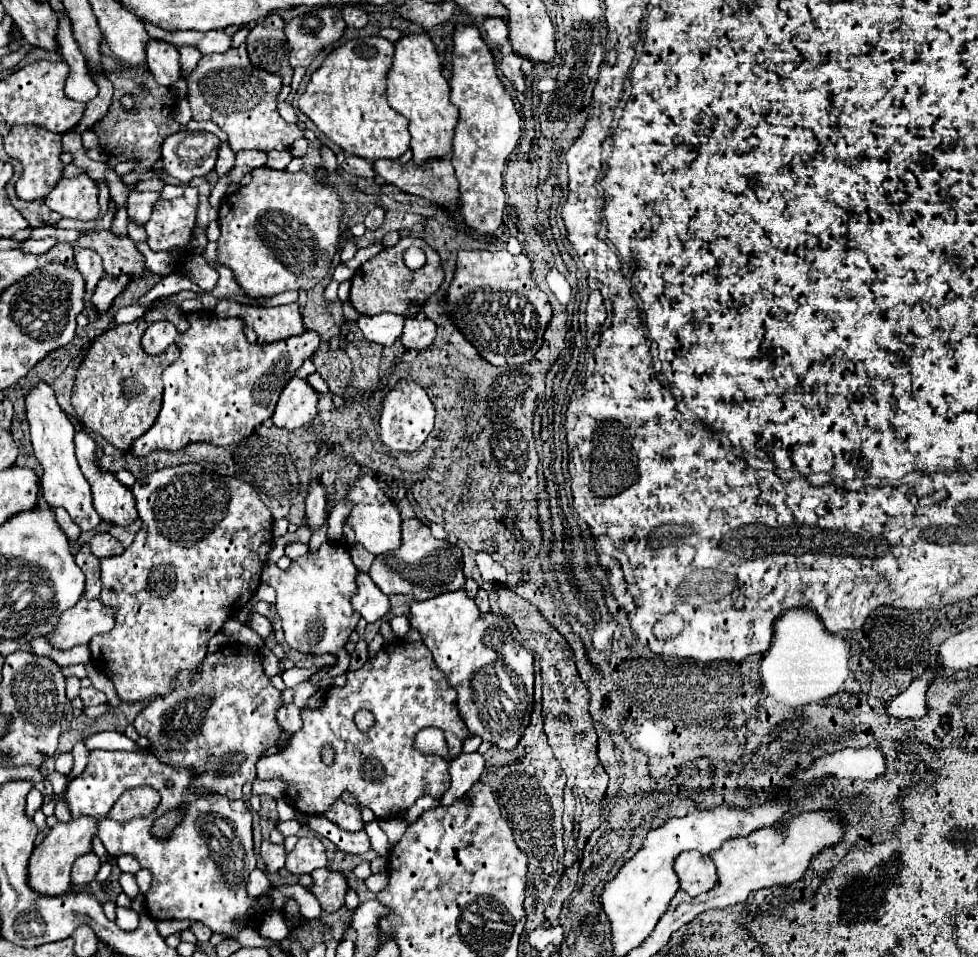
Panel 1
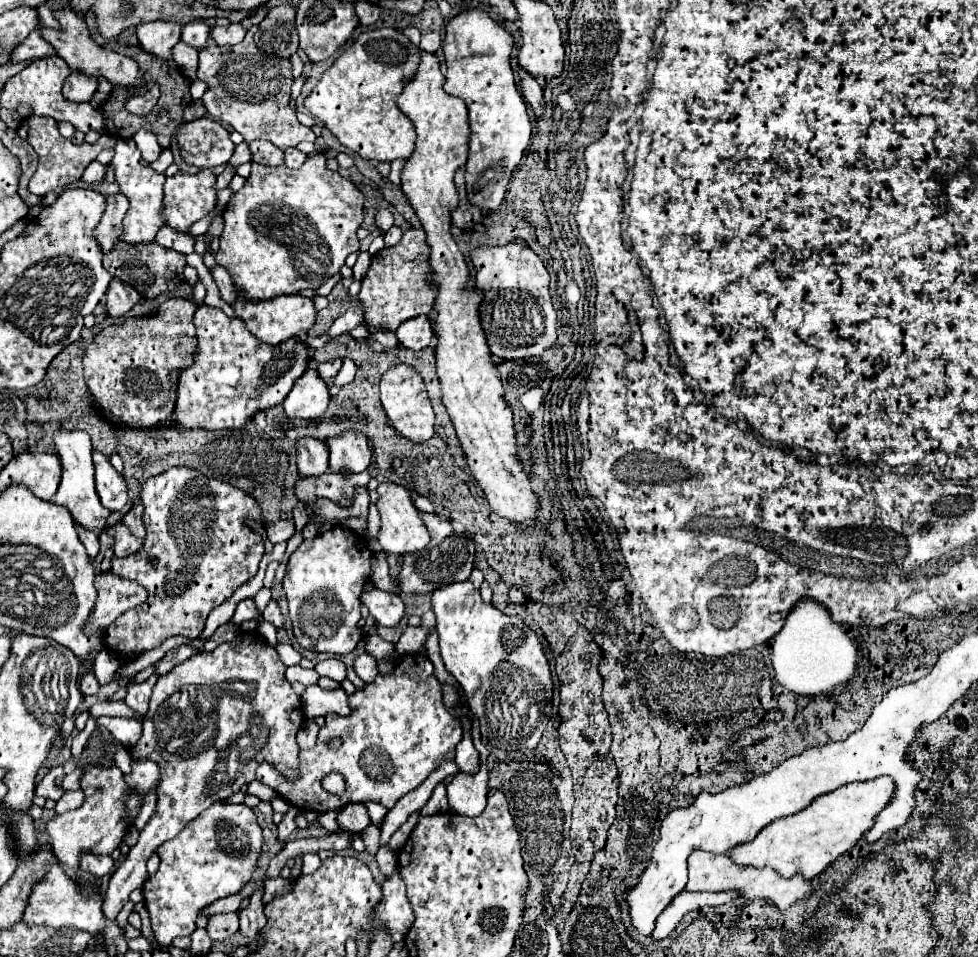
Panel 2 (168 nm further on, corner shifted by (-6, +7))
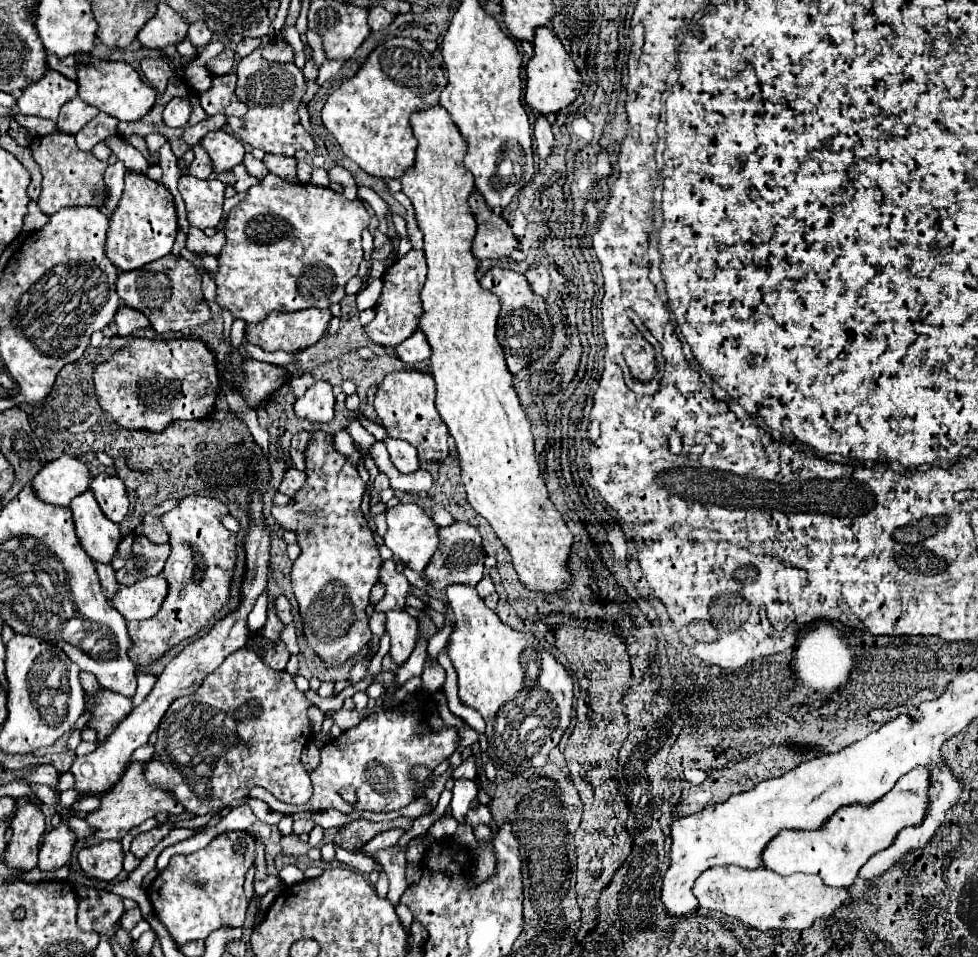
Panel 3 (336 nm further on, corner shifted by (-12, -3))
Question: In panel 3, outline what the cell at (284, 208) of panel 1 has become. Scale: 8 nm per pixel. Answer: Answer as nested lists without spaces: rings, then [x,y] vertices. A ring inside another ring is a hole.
[[[268,174],[262,184],[252,186],[246,194],[246,198],[234,206],[228,214],[228,222],[224,228],[226,234],[226,244],[218,254],[218,270],[214,272],[214,282],[216,282],[216,304],[228,312],[232,312],[234,318],[244,320],[246,324],[252,322],[262,322],[270,312],[298,312],[298,310],[306,310],[306,308],[330,308],[332,304],[338,304],[344,298],[344,286],[346,282],[358,274],[358,266],[362,262],[362,246],[360,246],[360,234],[364,228],[368,228],[370,216],[366,212],[366,206],[360,200],[346,200],[342,194],[332,192],[330,188],[320,188],[320,186],[312,186],[312,184],[292,184],[292,182],[284,182],[282,178],[278,178],[276,174]]]

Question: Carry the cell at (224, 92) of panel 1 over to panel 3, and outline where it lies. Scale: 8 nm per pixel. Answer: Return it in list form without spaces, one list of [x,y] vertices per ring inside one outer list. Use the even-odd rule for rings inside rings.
[[[269,36],[261,38],[262,44],[256,52],[242,58],[238,64],[238,84],[236,96],[248,104],[248,114],[244,118],[228,118],[228,126],[236,138],[242,142],[262,148],[268,154],[294,156],[296,150],[312,152],[316,148],[312,136],[304,130],[298,116],[298,104],[306,92],[306,80],[296,64],[276,64],[262,58],[262,50],[269,42]]]

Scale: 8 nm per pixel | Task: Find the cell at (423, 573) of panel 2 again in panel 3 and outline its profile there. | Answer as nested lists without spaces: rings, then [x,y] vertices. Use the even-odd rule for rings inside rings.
[[[454,522],[448,528],[440,528],[438,534],[440,534],[438,550],[432,556],[428,568],[424,570],[424,576],[430,580],[430,586],[438,590],[444,590],[452,584],[476,586],[484,578],[484,558],[486,558],[480,532],[466,522]]]

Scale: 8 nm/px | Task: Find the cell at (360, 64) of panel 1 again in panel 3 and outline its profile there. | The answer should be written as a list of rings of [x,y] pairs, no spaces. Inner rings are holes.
[[[392,38],[392,40],[384,42],[384,44],[380,44],[380,46],[368,56],[366,64],[358,70],[358,74],[356,74],[354,78],[346,80],[338,90],[334,90],[334,92],[328,96],[328,100],[326,100],[324,108],[322,108],[322,122],[324,122],[326,130],[336,138],[336,142],[338,142],[340,148],[342,148],[342,152],[344,152],[350,160],[354,160],[364,172],[368,172],[370,176],[376,176],[376,178],[402,178],[404,172],[414,166],[414,158],[416,158],[416,154],[414,154],[414,152],[416,152],[416,138],[414,138],[414,134],[412,134],[412,128],[410,128],[408,118],[410,118],[410,114],[414,114],[414,112],[418,112],[418,110],[426,110],[428,106],[436,106],[436,104],[440,102],[440,92],[444,90],[446,84],[448,84],[448,80],[446,80],[446,76],[444,76],[442,62],[438,60],[438,66],[436,66],[434,56],[432,56],[428,50],[424,50],[424,48],[420,46],[420,42],[416,42],[416,40],[412,40],[412,38]]]

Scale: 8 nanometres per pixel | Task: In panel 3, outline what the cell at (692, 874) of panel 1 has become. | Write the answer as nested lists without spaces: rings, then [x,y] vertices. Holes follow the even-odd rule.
[[[716,866],[706,870],[694,886],[700,908],[722,912],[730,918],[740,918],[756,930],[806,930],[816,920],[832,916],[840,906],[852,902],[848,888],[830,888],[814,874],[780,876],[768,868],[746,870],[738,866]],[[788,910],[788,912],[786,912]],[[794,910],[794,912],[790,912]],[[794,920],[794,922],[792,922]]]

